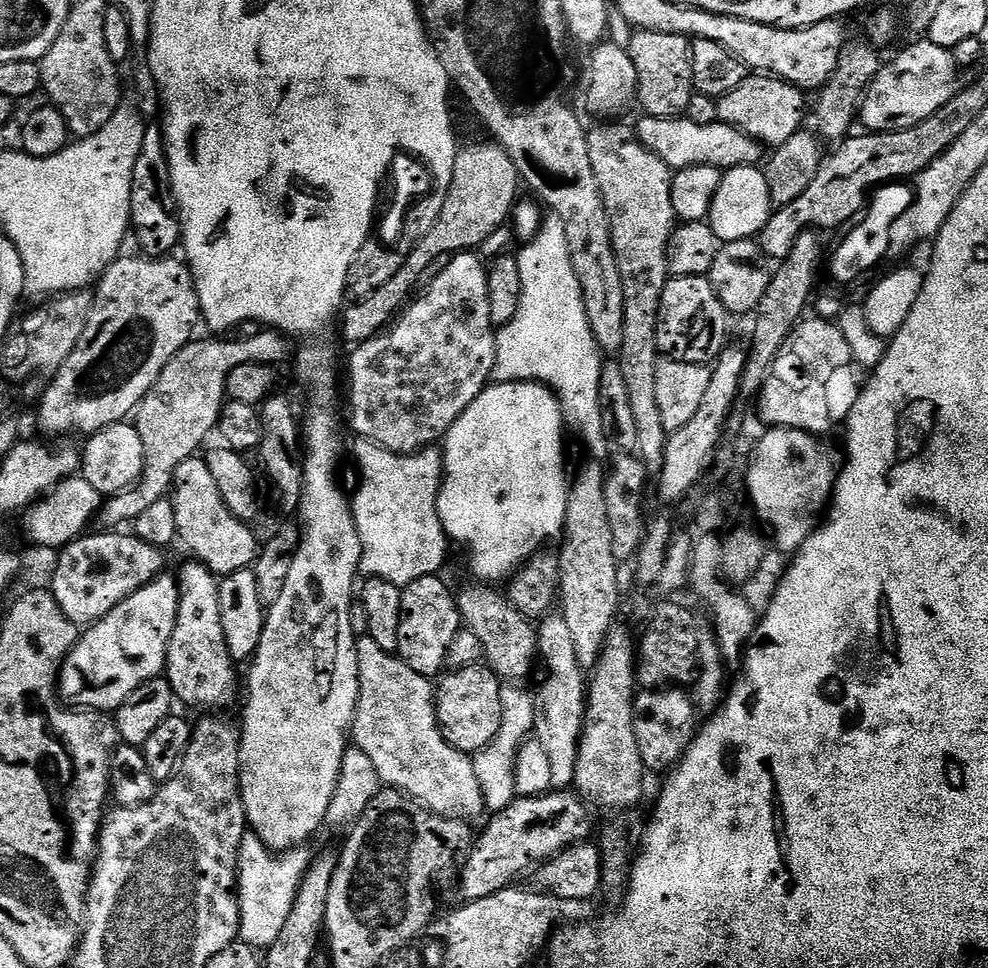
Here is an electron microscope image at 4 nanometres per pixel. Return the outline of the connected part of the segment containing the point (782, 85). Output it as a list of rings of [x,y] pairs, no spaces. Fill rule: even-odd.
[[[748,74],[734,90],[716,100],[718,121],[742,130],[751,140],[757,140],[762,146],[769,144],[769,149],[775,150],[786,142],[786,138],[794,138],[794,134],[805,127],[804,96],[801,89],[777,76]]]

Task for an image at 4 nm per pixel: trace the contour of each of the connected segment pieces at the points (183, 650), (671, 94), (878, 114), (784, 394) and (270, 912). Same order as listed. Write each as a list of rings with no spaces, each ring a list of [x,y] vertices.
[[[191,562],[178,572],[180,585],[180,609],[174,626],[172,641],[168,647],[166,679],[172,687],[173,697],[192,708],[200,710],[228,710],[236,700],[236,668],[230,650],[226,646],[226,634],[222,631],[222,609],[218,607],[220,585],[215,572],[199,562]]]
[[[639,30],[631,34],[632,41],[627,42],[626,49],[637,70],[638,104],[645,108],[643,111],[649,116],[667,120],[683,117],[690,106],[690,98],[694,95],[689,37]]]
[[[920,38],[901,56],[885,63],[870,86],[864,91],[864,100],[860,104],[859,123],[865,124],[868,132],[900,132],[904,128],[913,128],[930,114],[942,110],[950,98],[960,91],[962,79],[958,61],[949,49],[938,46],[933,40]]]
[[[812,316],[796,325],[791,337],[782,346],[775,359],[771,377],[764,384],[757,399],[757,415],[767,427],[801,429],[815,436],[823,436],[832,431],[838,424],[843,425],[848,418],[849,410],[860,397],[864,385],[864,370],[850,353],[850,346],[843,337],[840,327],[833,321]]]
[[[246,834],[242,838],[242,846],[238,854],[238,895],[240,897],[240,934],[239,939],[257,950],[267,950],[274,942],[278,942],[278,934],[282,930],[286,917],[294,906],[294,898],[300,889],[302,878],[308,872],[312,863],[313,853],[307,852],[307,847],[297,846],[286,852],[274,854],[273,849],[267,848],[255,834]]]

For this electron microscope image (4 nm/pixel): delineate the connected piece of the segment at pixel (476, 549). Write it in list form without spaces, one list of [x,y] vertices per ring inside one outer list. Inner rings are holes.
[[[510,382],[509,384],[489,383],[487,388],[462,410],[458,422],[450,426],[447,436],[442,441],[442,455],[444,457],[444,480],[440,484],[438,494],[438,514],[447,534],[449,541],[453,545],[461,544],[468,551],[468,564],[472,567],[472,572],[477,581],[496,582],[492,580],[507,581],[512,573],[521,567],[525,562],[532,559],[537,552],[545,547],[547,540],[552,540],[561,535],[566,522],[566,510],[568,509],[568,489],[570,487],[570,475],[564,469],[564,411],[560,408],[560,401],[556,398],[556,393],[547,388],[545,384],[535,382]]]

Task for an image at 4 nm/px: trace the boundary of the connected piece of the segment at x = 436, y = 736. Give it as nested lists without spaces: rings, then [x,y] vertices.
[[[367,635],[357,639],[356,653],[360,697],[351,739],[355,747],[360,748],[362,754],[367,754],[370,762],[374,762],[374,770],[378,770],[381,781],[440,816],[455,816],[458,820],[472,822],[475,821],[475,816],[485,815],[482,786],[478,786],[478,774],[474,774],[472,756],[451,748],[438,727],[433,681],[422,674],[414,674],[414,670],[410,670],[410,666],[406,666],[406,662],[402,662],[399,656],[382,650],[382,646],[378,646],[378,642]]]

